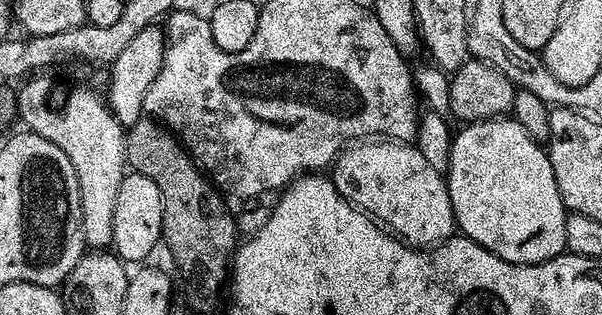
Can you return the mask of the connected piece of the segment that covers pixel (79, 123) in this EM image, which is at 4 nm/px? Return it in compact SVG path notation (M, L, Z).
M30 76L21 83L22 91L18 94L18 114L27 131L44 136L68 160L72 160L72 168L76 168L76 180L80 184L80 208L82 209L82 231L87 247L94 252L102 252L113 247L112 222L116 213L116 195L120 193L120 184L128 173L126 160L126 130L118 122L109 105L90 90L70 90L63 98L53 94L54 82L46 76Z

